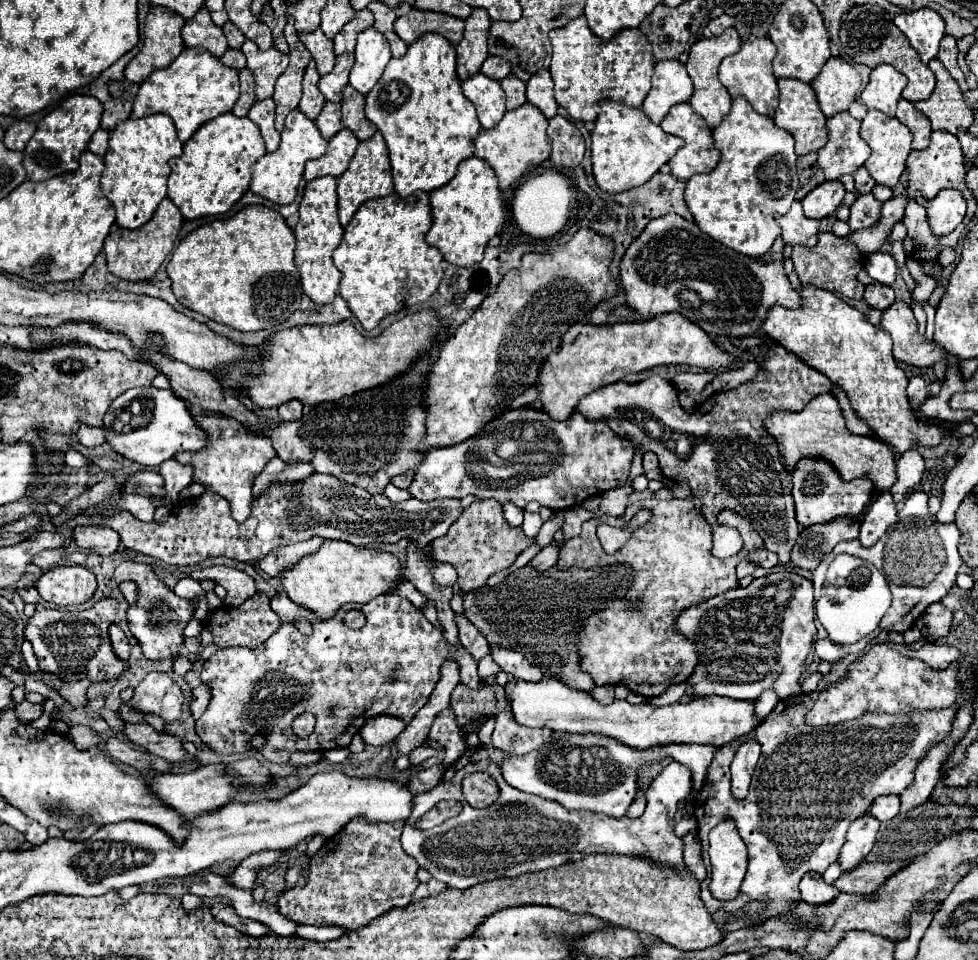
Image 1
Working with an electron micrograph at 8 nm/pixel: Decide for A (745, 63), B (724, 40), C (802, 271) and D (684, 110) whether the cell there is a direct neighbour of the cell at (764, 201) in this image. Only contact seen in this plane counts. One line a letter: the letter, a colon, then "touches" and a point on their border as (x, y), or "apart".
A: touches (752, 106)
B: touches (724, 116)
C: apart
D: touches (716, 164)

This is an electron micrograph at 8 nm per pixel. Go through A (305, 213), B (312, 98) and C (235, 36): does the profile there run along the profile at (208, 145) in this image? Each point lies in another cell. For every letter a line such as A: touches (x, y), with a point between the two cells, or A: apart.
A: apart
B: apart
C: apart

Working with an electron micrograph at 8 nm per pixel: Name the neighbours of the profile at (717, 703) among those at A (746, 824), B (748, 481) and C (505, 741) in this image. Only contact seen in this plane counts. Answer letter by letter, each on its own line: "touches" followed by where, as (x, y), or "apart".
A: touches (740, 736)
B: apart
C: touches (532, 726)

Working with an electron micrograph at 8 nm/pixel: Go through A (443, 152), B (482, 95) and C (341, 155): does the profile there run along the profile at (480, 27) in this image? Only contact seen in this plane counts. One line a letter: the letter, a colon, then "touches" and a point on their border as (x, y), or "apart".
A: touches (455, 64)
B: touches (471, 77)
C: apart

